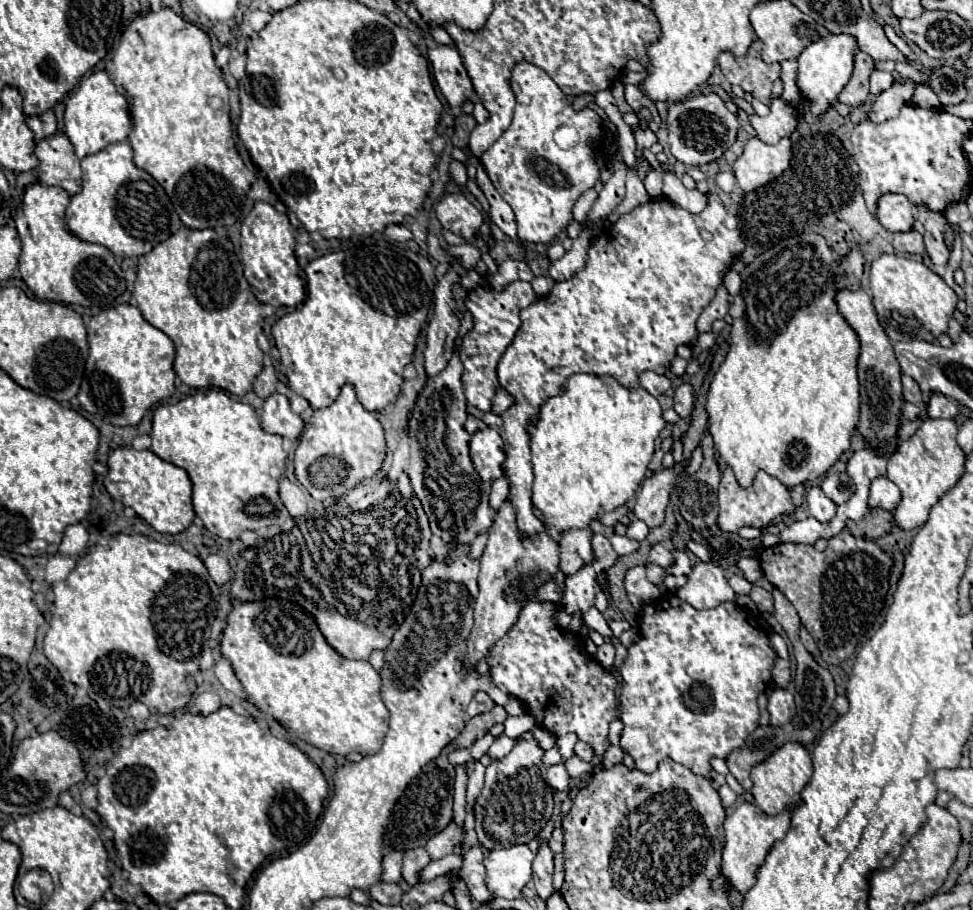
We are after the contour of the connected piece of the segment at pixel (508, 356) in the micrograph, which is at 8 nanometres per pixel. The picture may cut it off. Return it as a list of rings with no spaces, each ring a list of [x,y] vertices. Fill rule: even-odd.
[[[708,192],[708,204],[700,214],[690,214],[668,198],[652,198],[650,202],[636,206],[632,212],[622,214],[598,234],[588,250],[586,266],[578,274],[564,282],[556,282],[548,294],[538,296],[528,308],[520,310],[522,324],[498,362],[498,382],[514,398],[514,404],[502,414],[502,436],[508,442],[504,476],[510,484],[508,498],[516,510],[516,526],[524,538],[544,532],[544,524],[534,516],[530,502],[534,474],[530,464],[530,440],[526,434],[526,424],[538,412],[540,404],[546,398],[560,394],[564,380],[574,372],[612,376],[622,386],[630,388],[640,386],[640,372],[652,370],[656,374],[666,374],[670,362],[676,358],[676,348],[682,344],[696,344],[700,336],[696,320],[712,302],[732,260],[738,258],[744,248],[746,244],[738,230],[738,216],[726,210],[716,192]]]

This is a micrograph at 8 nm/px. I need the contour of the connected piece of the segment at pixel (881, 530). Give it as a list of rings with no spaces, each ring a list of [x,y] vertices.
[[[868,510],[868,514],[862,520],[858,520],[858,522],[850,520],[850,522],[846,522],[846,526],[856,538],[876,540],[878,536],[892,530],[892,514],[888,510],[876,510],[876,514]]]

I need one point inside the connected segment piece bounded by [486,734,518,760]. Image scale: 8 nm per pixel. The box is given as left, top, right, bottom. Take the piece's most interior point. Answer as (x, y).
(502, 745)

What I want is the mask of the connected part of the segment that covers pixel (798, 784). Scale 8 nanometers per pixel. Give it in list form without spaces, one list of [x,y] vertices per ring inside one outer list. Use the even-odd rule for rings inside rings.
[[[798,742],[782,744],[764,762],[758,762],[750,772],[750,780],[754,784],[752,796],[756,800],[756,806],[770,816],[782,812],[788,806],[796,806],[800,802],[800,790],[808,784],[810,774],[812,774],[812,762],[808,750]]]

